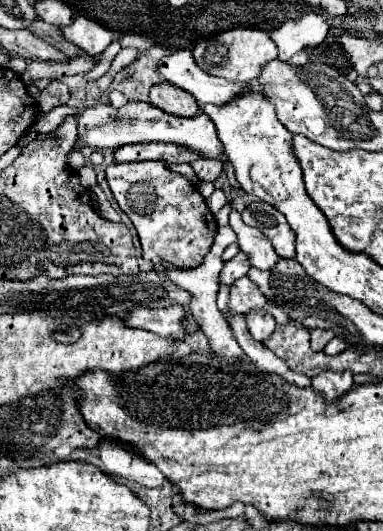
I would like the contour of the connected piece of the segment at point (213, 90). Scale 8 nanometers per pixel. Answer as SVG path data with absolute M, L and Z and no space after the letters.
M188 50L170 52L170 56L160 60L158 72L170 84L190 92L200 106L202 104L214 104L214 106L230 104L230 100L252 90L250 84L228 82L224 78L208 76L204 70L198 68L198 64L192 58L192 52Z

